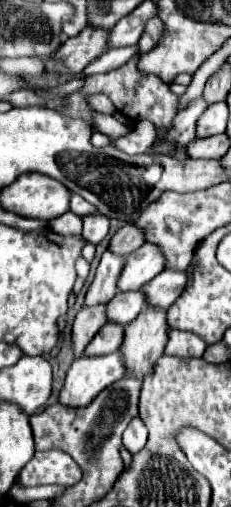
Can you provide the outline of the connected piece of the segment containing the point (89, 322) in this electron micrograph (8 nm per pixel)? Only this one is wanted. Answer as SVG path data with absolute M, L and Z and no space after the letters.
M107 304L83 308L73 322L73 344L75 358L79 358L87 346L87 342L97 334L97 330L107 322Z

